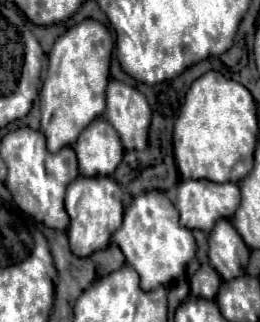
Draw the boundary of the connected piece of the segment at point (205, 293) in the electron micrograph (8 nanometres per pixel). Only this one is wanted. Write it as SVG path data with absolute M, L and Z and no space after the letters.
M203 264L191 278L191 294L199 298L213 300L219 286L221 286L221 276L217 276L217 270L209 264Z

